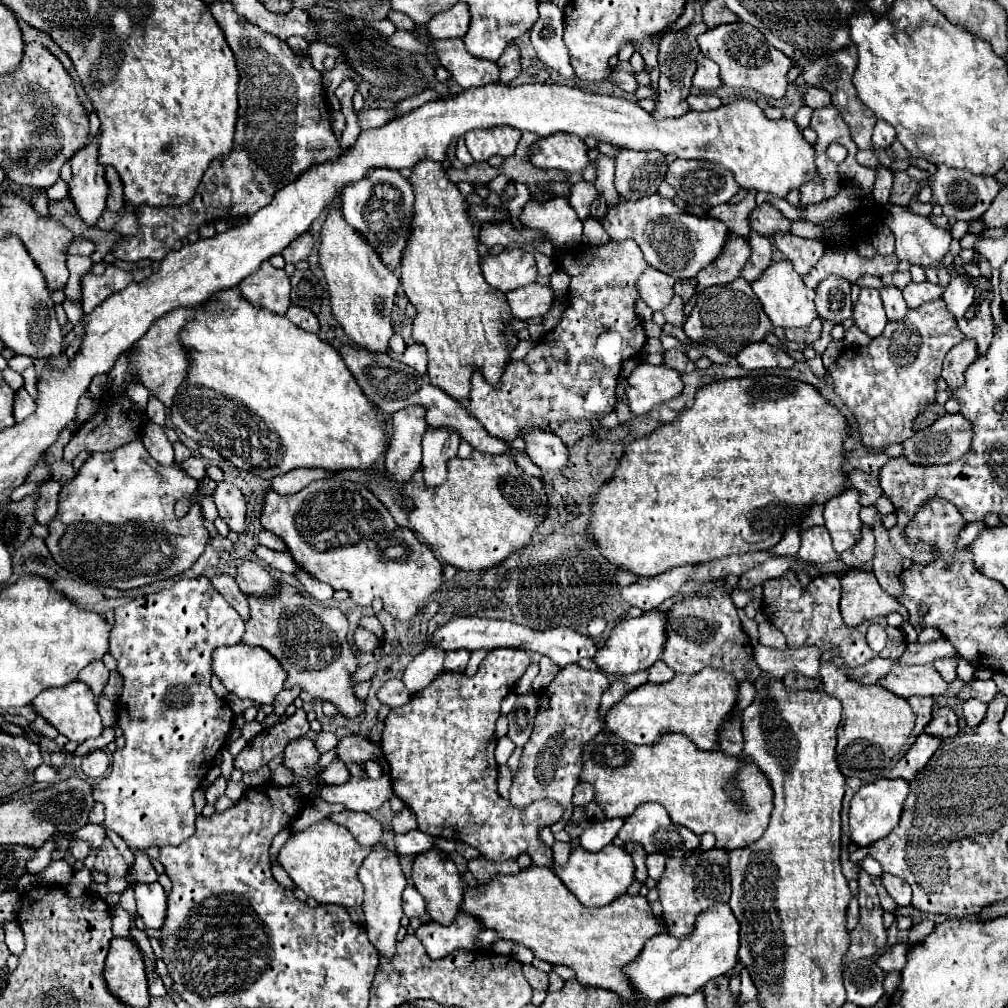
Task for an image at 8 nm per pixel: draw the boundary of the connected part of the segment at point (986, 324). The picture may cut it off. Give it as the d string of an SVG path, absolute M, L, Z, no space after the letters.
M984 301L978 315L974 319L958 319L960 331L966 335L966 339L976 341L978 355L984 355L992 343L994 337L994 323L990 317L990 303Z

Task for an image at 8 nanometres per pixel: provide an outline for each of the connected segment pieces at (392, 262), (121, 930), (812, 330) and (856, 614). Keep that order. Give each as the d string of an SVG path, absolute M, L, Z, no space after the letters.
M376 169L368 171L360 183L352 187L344 187L342 191L342 215L348 225L352 225L370 247L376 249L382 263L396 271L400 267L408 237L412 233L414 219L414 189L408 179L404 179L398 171Z
M116 907L116 909L112 911L112 927L114 927L114 935L116 935L116 937L118 937L118 935L128 935L128 931L130 931L134 919L138 919L138 915L132 917L128 911Z
M816 317L806 329L800 331L786 331L786 337L796 343L814 343L822 333L822 321Z
M850 569L840 577L842 581L842 599L840 613L844 623L856 627L874 617L886 617L892 611L908 615L906 609L888 593L882 591L872 571Z

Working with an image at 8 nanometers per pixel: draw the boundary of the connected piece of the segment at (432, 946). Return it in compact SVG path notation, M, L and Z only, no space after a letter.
M460 909L450 925L440 925L440 923L420 925L416 929L416 937L422 941L432 959L440 959L450 955L454 949L476 951L480 931L484 931L480 919Z

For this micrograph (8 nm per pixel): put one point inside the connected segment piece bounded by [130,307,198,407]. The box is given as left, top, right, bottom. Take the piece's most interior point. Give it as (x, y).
(162, 362)

